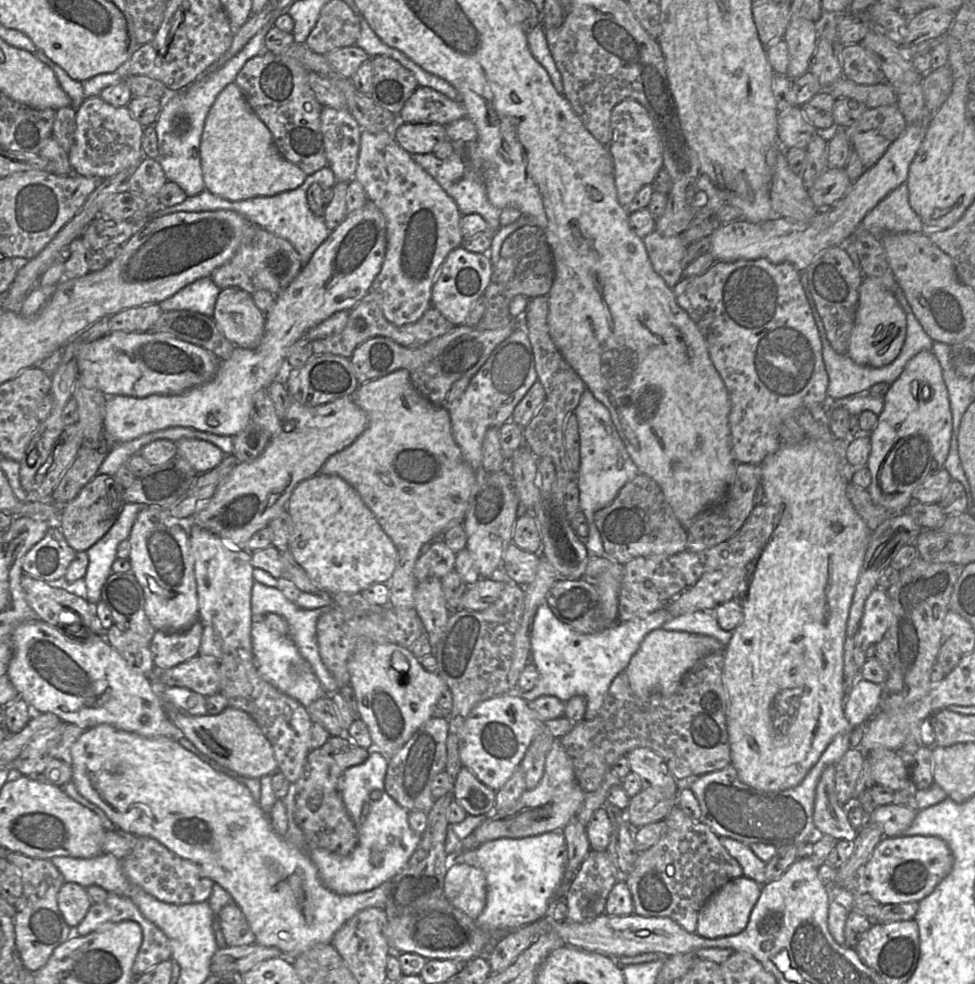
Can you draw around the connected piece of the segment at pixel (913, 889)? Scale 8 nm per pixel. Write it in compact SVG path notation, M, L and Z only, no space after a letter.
M884 837L861 871L861 890L869 893L881 905L919 902L950 873L953 863L950 848L939 837Z

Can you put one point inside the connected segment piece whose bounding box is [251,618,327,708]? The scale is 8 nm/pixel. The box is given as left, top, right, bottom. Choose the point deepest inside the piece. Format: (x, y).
(278, 660)

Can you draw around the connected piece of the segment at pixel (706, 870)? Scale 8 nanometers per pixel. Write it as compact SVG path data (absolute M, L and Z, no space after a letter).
M676 803L665 816L666 832L652 847L639 851L635 845L634 828L626 817L626 812L609 812L612 833L608 852L615 868L617 881L626 881L632 894L634 913L644 917L668 917L689 933L696 932L698 914L706 901L729 881L743 876L741 865L721 844L710 828L700 821L689 818Z

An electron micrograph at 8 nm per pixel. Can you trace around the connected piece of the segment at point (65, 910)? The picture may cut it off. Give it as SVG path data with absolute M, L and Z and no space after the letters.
M74 882L63 883L57 895L57 904L70 928L81 923L92 905L86 888Z

